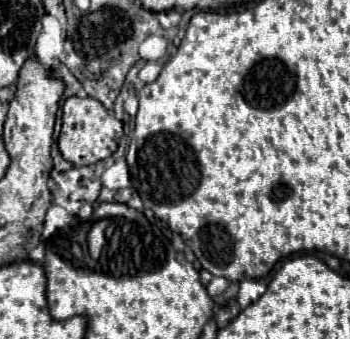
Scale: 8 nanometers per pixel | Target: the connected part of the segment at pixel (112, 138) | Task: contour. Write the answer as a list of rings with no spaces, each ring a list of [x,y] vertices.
[[[71,96],[63,104],[63,116],[61,116],[61,134],[59,134],[59,152],[63,154],[65,160],[73,162],[75,166],[89,166],[93,162],[109,158],[119,144],[119,138],[123,136],[123,124],[121,120],[115,118],[113,112],[109,112],[101,102],[95,98],[79,98]]]

